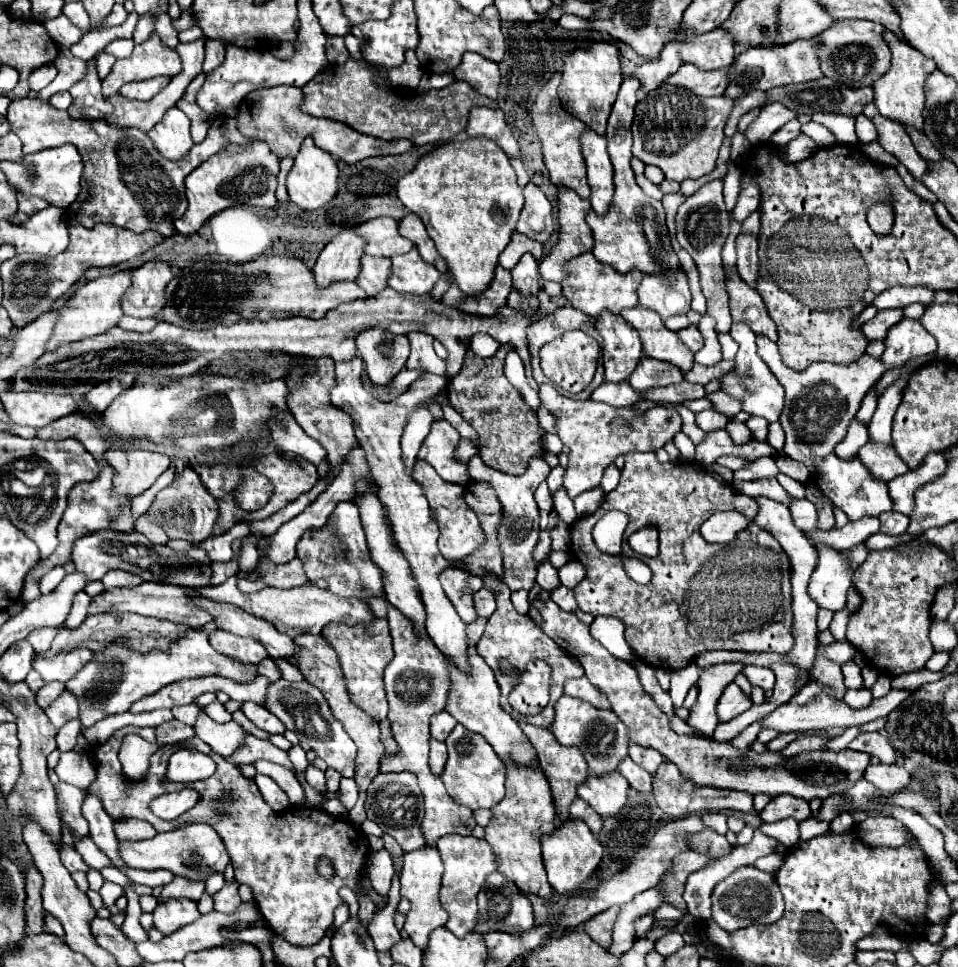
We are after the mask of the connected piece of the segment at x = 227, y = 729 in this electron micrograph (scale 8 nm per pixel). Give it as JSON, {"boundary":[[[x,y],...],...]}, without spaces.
{"boundary":[[[200,715],[194,727],[196,727],[196,737],[208,743],[216,753],[220,753],[226,759],[232,755],[232,751],[236,751],[242,745],[244,737],[248,735],[248,731],[240,723],[230,721],[220,725],[212,721],[208,715]]]}

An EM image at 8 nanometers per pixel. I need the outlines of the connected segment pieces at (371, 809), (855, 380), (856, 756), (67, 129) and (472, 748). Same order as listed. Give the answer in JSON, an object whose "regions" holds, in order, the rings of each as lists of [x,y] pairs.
{"regions":[[[[378,773],[368,787],[366,813],[368,819],[374,821],[384,833],[392,835],[404,851],[424,847],[424,839],[420,835],[420,823],[424,819],[424,799],[414,773]]],[[[758,335],[756,345],[758,355],[786,391],[784,411],[780,415],[780,423],[786,433],[786,443],[782,449],[784,455],[804,463],[810,469],[810,481],[814,481],[832,501],[832,505],[840,507],[850,521],[858,521],[862,517],[878,517],[882,511],[890,511],[892,503],[888,499],[886,483],[872,479],[860,459],[844,461],[838,459],[834,453],[834,447],[844,439],[850,421],[854,419],[864,395],[868,393],[868,387],[872,387],[872,383],[876,383],[884,375],[886,367],[882,359],[864,353],[856,363],[848,367],[832,363],[812,363],[804,371],[794,371],[782,363],[774,341]]],[[[536,601],[536,607],[540,609],[544,617],[544,633],[580,661],[590,683],[608,697],[612,711],[628,727],[630,741],[640,747],[650,747],[650,749],[660,751],[666,761],[672,761],[678,767],[684,779],[696,783],[698,787],[734,789],[734,791],[744,791],[750,795],[766,793],[770,797],[790,793],[794,797],[812,801],[816,797],[826,799],[828,795],[848,791],[848,787],[852,787],[852,783],[856,783],[864,775],[870,763],[868,753],[860,753],[852,749],[844,749],[838,753],[836,751],[810,751],[810,753],[800,753],[794,757],[784,757],[780,753],[770,753],[770,751],[764,751],[764,753],[740,751],[730,743],[718,743],[714,739],[678,735],[672,731],[668,715],[662,713],[660,707],[654,703],[654,699],[642,689],[634,667],[610,655],[590,635],[586,623],[582,623],[574,613],[562,611],[552,601],[546,601],[546,603]]],[[[26,97],[12,101],[8,107],[8,119],[16,121],[16,135],[20,137],[24,145],[22,151],[26,155],[48,147],[60,147],[64,143],[72,143],[78,149],[84,161],[82,191],[68,207],[68,221],[86,229],[98,223],[112,223],[134,233],[152,229],[170,237],[174,233],[174,219],[186,211],[186,175],[228,145],[250,147],[250,139],[238,131],[236,119],[232,117],[216,119],[208,129],[206,139],[194,145],[192,151],[180,161],[162,157],[152,139],[140,129],[114,127],[104,119],[72,119],[66,111],[60,111],[42,99]]],[[[456,725],[454,731],[446,739],[448,745],[448,761],[442,773],[442,781],[446,785],[448,795],[456,801],[466,805],[468,809],[492,809],[504,799],[504,779],[506,767],[500,763],[498,755],[492,751],[490,743],[462,725]]]]}

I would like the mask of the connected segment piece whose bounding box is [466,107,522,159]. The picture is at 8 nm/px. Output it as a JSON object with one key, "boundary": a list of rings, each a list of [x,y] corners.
{"boundary":[[[472,107],[468,127],[466,127],[468,137],[488,137],[496,141],[508,157],[520,159],[520,147],[518,141],[512,135],[512,129],[506,125],[504,113],[500,109],[488,109],[488,107]]]}

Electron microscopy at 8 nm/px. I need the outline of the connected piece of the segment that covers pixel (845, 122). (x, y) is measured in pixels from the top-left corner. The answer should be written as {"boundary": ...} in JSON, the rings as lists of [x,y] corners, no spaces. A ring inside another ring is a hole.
{"boundary":[[[816,113],[816,121],[828,127],[838,143],[858,143],[858,137],[854,133],[854,117],[836,115],[836,113]]]}

